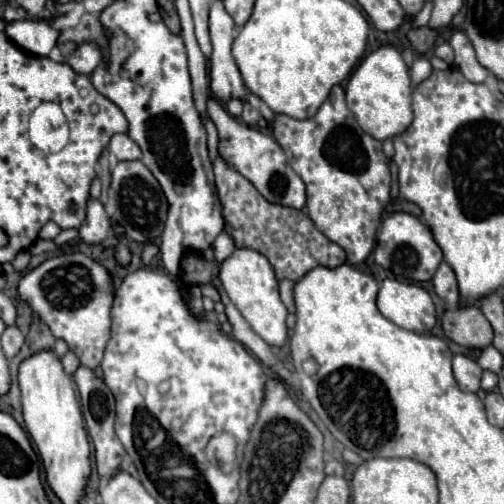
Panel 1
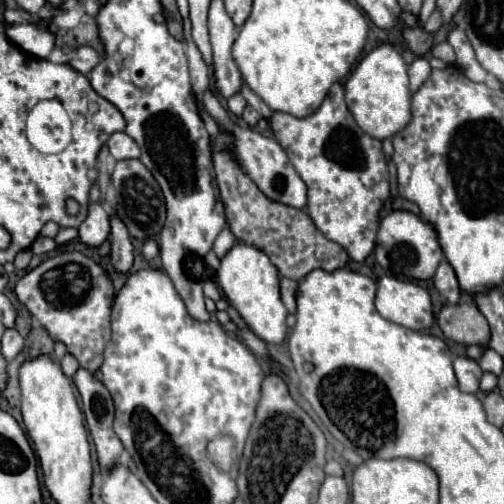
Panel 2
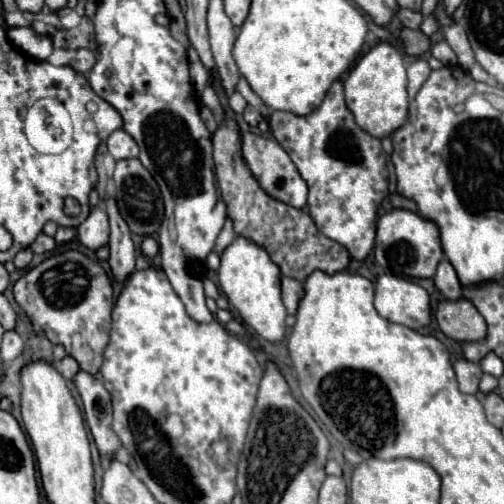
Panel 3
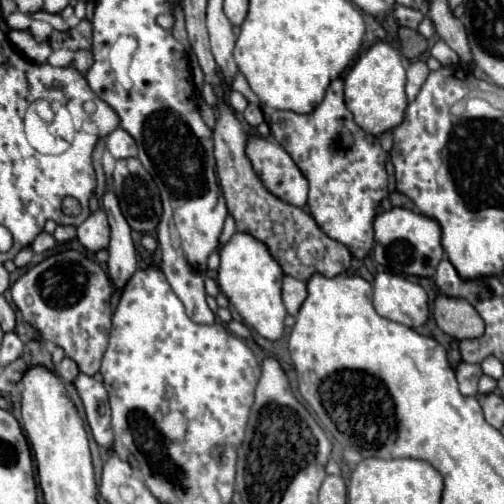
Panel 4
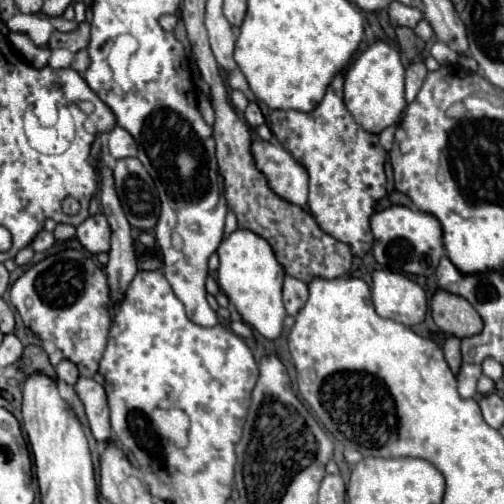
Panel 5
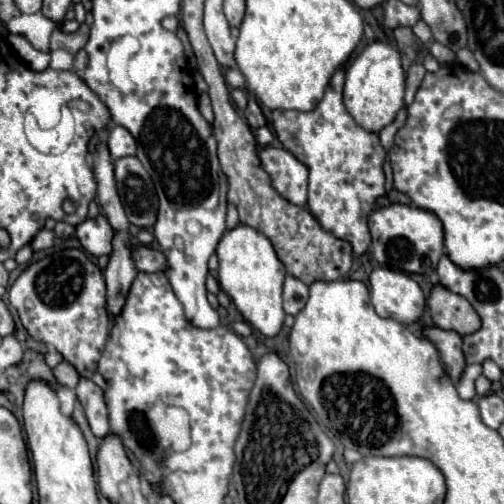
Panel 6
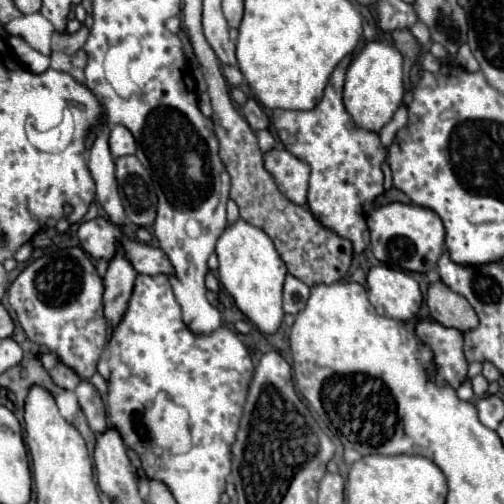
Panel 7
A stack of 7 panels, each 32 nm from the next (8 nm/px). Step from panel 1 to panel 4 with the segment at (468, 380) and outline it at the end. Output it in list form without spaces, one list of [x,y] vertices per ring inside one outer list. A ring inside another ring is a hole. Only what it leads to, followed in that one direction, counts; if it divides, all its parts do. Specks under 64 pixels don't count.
[[[460,362],[456,368],[456,378],[458,378],[458,388],[462,396],[474,396],[478,390],[478,380],[482,376],[480,364],[468,364],[468,362]]]

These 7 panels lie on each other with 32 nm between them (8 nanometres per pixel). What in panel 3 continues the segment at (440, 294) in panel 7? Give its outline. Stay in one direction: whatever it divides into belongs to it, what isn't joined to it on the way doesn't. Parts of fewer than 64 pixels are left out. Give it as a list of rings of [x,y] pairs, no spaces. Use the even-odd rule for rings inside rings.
[[[440,300],[434,316],[440,330],[456,342],[476,342],[486,336],[484,318],[466,300]]]

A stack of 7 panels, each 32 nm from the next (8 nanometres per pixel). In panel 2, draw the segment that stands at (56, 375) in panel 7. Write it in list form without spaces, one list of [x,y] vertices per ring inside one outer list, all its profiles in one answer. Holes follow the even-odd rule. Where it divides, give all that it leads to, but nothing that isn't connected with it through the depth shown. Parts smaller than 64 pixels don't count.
[[[66,354],[66,356],[60,360],[60,368],[62,368],[64,376],[72,378],[80,366],[78,366],[78,360],[76,360],[72,354]]]

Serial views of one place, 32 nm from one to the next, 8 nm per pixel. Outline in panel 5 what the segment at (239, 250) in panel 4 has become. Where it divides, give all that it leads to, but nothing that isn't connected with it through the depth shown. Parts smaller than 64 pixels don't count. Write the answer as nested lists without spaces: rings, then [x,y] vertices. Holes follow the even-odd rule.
[[[238,228],[220,242],[218,256],[218,284],[222,292],[230,298],[230,302],[236,306],[242,320],[248,326],[256,328],[264,338],[278,338],[286,318],[286,310],[282,304],[282,282],[286,274],[284,268],[280,268],[272,246],[262,236],[256,236],[256,232],[248,228]]]

